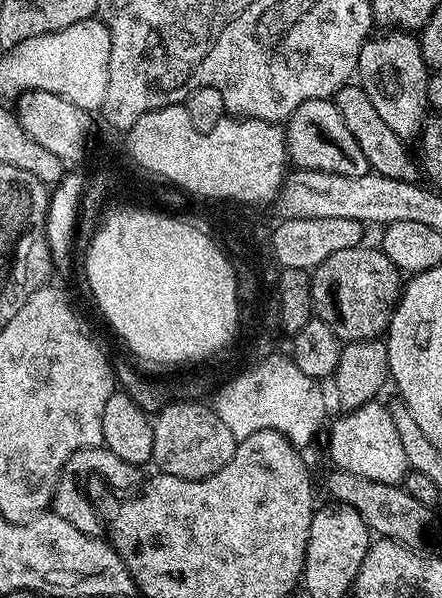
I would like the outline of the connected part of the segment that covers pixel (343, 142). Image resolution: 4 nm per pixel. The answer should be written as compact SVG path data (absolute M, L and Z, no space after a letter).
M332 100L303 103L287 122L287 147L298 170L334 173L340 177L361 177L370 172L359 143L347 129L344 117Z

